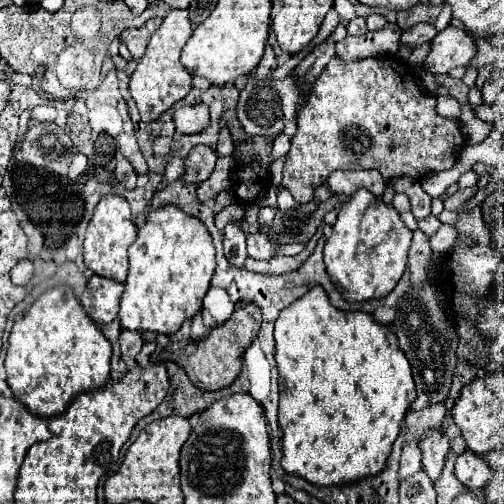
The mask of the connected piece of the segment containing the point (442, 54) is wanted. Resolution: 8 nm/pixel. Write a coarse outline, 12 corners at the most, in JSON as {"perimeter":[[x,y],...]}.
{"perimeter":[[450,24],[432,40],[424,68],[448,74],[468,66],[474,36]]}

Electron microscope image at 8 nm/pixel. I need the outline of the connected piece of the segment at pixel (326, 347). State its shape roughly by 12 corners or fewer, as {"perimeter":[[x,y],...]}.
{"perimeter":[[308,290],[274,328],[282,468],[380,472],[416,400],[396,334]]}

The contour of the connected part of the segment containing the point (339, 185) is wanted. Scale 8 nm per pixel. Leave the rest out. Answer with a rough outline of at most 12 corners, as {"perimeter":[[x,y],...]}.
{"perimeter":[[338,170],[328,178],[334,194],[366,188],[382,196],[386,182],[376,170]]}

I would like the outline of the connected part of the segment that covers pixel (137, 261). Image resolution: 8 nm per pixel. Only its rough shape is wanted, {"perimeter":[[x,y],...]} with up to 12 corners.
{"perimeter":[[148,212],[128,250],[128,330],[174,334],[216,268],[202,220]]}

